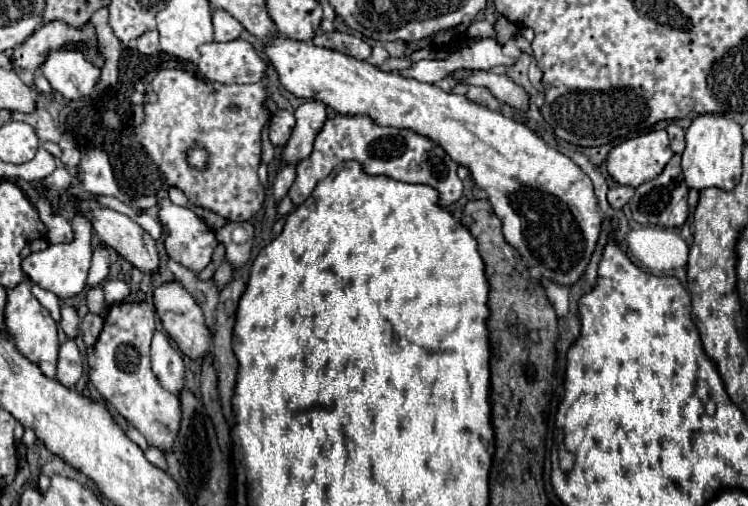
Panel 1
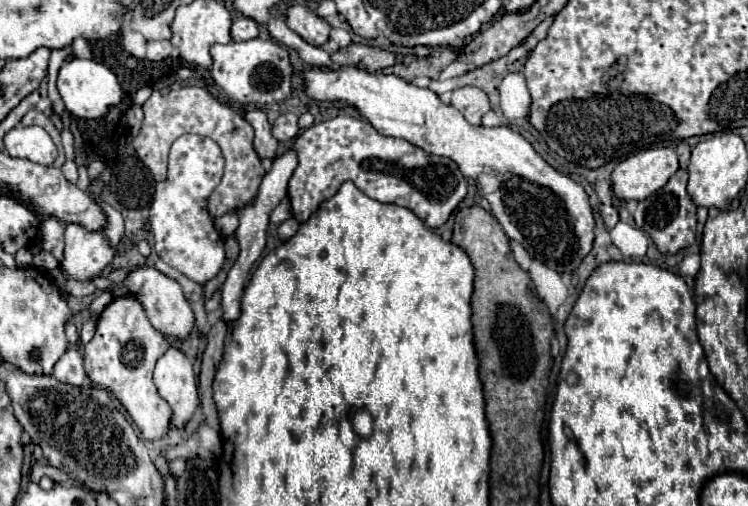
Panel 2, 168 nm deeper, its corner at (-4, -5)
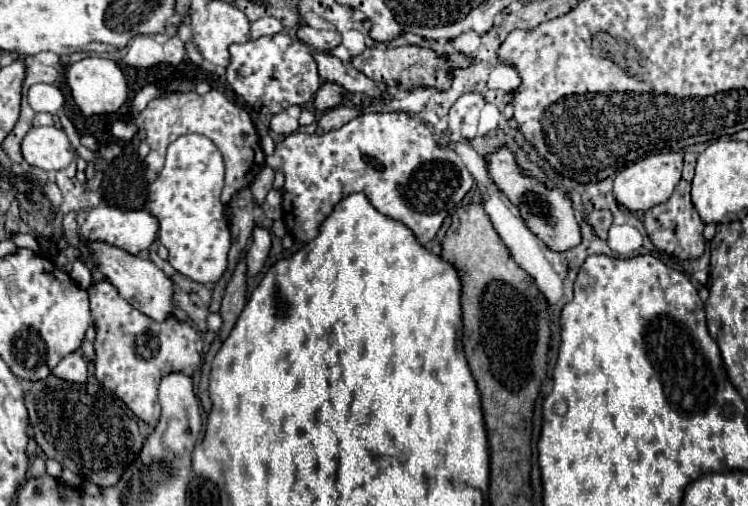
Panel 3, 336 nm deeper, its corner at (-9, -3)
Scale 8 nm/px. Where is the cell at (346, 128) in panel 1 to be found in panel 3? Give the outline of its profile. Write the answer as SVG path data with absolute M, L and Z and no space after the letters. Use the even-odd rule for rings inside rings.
M366 112L324 136L294 132L276 144L272 156L266 156L266 166L270 166L274 172L282 172L286 178L282 188L284 224L292 238L302 244L314 240L320 224L332 214L334 206L342 198L356 192L364 192L380 214L402 222L412 230L420 244L426 244L440 230L442 220L448 216L450 204L454 202L456 206L474 184L474 178L460 156L454 150L440 146L432 138L432 130L422 120L408 116L406 112Z

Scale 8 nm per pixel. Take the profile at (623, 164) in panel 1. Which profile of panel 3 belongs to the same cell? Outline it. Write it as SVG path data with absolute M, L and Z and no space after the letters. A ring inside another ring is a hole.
M680 152L648 156L628 166L614 178L614 198L618 204L626 206L630 212L646 212L650 206L662 204L670 198L676 184L680 182L680 174L682 174L682 154Z

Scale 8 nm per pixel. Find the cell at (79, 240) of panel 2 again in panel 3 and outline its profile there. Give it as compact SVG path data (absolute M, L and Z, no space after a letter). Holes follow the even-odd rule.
M96 206L88 212L84 224L78 228L78 234L82 238L82 242L90 242L90 240L104 240L112 246L118 246L130 254L140 254L144 250L150 248L150 244L156 240L158 236L158 220L148 212L148 210L128 210L122 212L118 208L110 208L110 206Z

